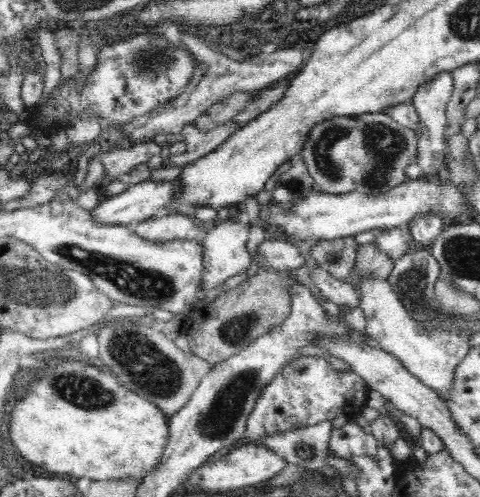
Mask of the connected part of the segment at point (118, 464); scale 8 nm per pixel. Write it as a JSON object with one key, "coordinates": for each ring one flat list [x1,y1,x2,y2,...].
{"coordinates":[[66,360,64,364,46,366,42,376,33,381,12,408,8,426,10,442,23,457,23,462,78,479,87,476,92,481,128,477,143,480,158,466,168,444,170,420,152,402,120,386,114,375,102,372,101,365]]}

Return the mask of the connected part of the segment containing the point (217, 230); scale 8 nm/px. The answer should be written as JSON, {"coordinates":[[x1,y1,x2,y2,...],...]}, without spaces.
{"coordinates":[[244,216,231,219,219,225,211,225,202,234,202,247,204,250,203,266,200,271,200,289,212,290,216,286,220,286,222,282,226,282,228,278,247,272,250,262,250,252,246,249,248,242,248,233,250,232,250,224]]}

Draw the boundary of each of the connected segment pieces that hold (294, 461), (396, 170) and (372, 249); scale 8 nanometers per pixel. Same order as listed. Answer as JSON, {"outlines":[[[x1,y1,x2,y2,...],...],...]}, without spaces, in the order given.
{"outlines":[[[326,420,300,430,267,434,260,445,272,449,287,465,320,472,328,463,332,429,332,421]],[[384,112,334,116,310,130,300,154,322,192,379,196,407,179,406,168,417,162,417,142,412,129,400,125]],[[366,243,358,248,357,259,345,281,348,284,360,282,360,276,373,276,380,280,387,280,393,269,394,260,380,251,378,245]]]}

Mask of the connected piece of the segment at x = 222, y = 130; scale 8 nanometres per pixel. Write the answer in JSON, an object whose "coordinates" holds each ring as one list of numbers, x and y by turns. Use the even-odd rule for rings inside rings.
{"coordinates":[[228,121,209,131,200,131,194,123,187,124,181,130,187,144,187,151,182,154,166,157,162,160,160,168,178,166,184,167,188,163,202,158,205,154,216,150,223,142,226,142,234,132,238,130,238,125,234,121],[169,160,170,164,166,161]]}

